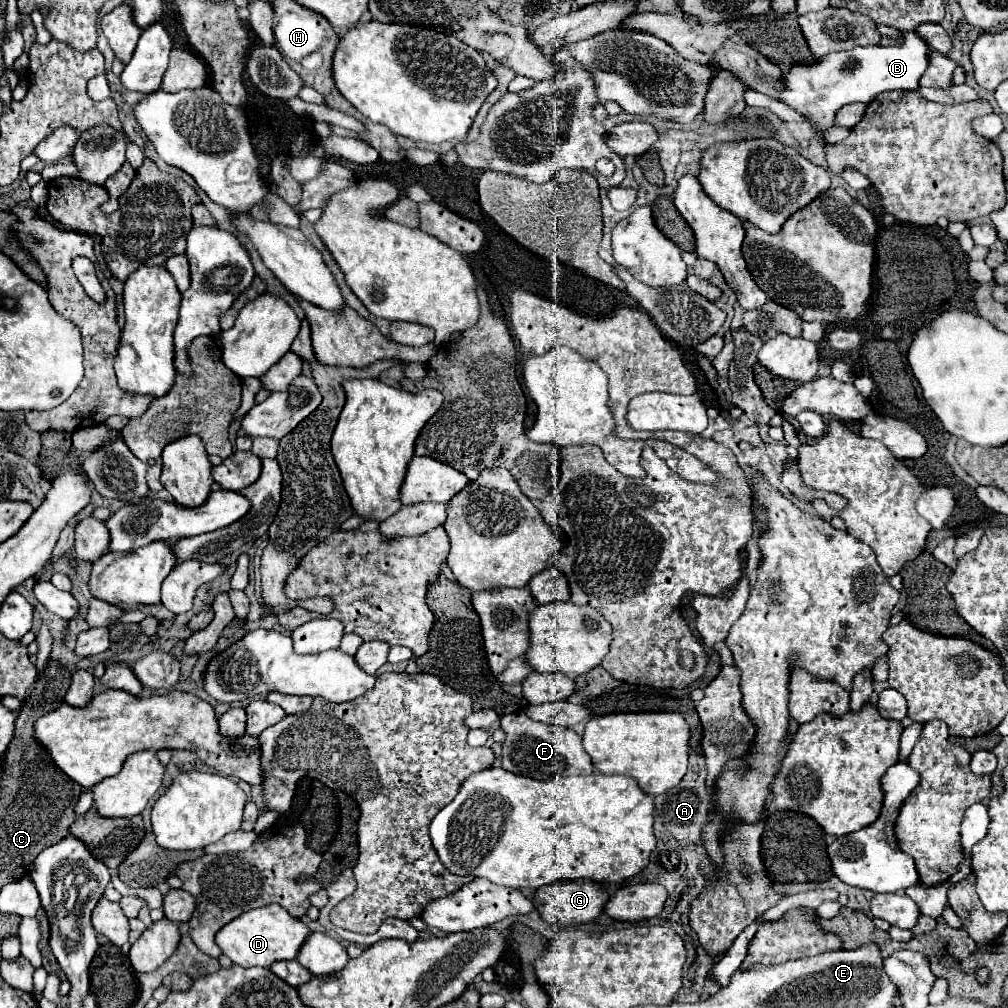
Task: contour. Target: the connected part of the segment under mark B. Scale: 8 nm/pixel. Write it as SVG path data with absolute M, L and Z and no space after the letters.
M907 32L903 36L901 46L857 46L845 52L829 52L827 56L815 60L813 64L793 64L789 66L789 70L783 70L781 82L785 88L779 96L779 102L799 112L811 124L815 132L815 140L819 140L821 144L827 144L825 136L831 128L835 128L835 116L845 104L853 104L853 102L869 104L871 100L875 100L875 96L879 96L881 92L889 92L889 90L917 90L919 76L927 68L927 54L929 54L927 44L915 32Z

